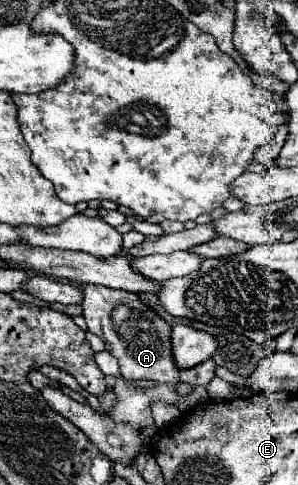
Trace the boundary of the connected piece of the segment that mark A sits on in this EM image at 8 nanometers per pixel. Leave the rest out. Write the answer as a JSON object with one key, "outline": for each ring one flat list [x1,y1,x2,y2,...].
{"outline":[[81,285,83,317,87,329,99,335,107,349,121,365,121,377,127,383,155,381,155,383,177,383,179,367,175,365,171,351,171,325,143,303,139,293,109,289,103,285]]}

